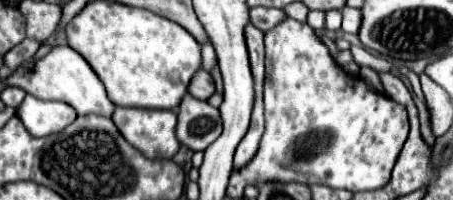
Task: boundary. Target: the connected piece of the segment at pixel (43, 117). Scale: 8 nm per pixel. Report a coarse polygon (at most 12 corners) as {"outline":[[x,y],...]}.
{"outline":[[27,95],[17,117],[33,137],[63,131],[77,113]]}

